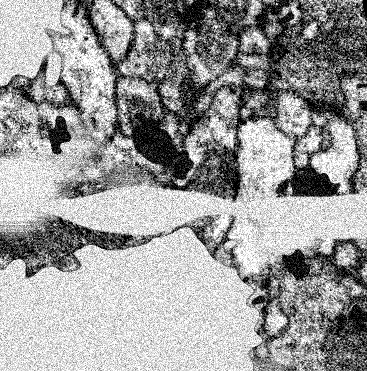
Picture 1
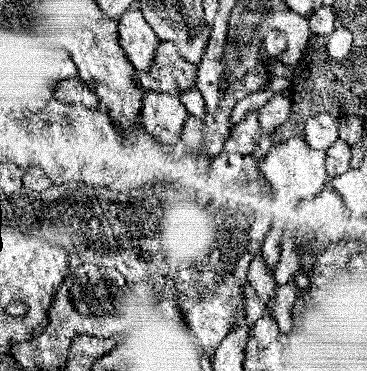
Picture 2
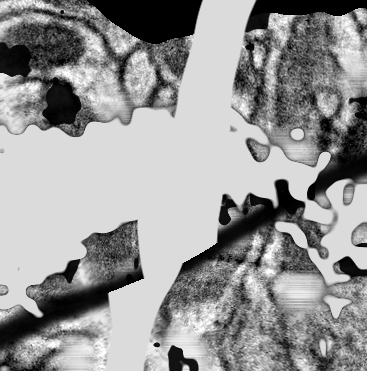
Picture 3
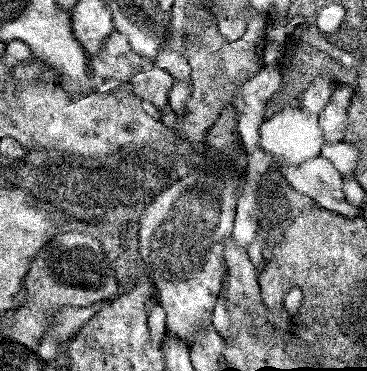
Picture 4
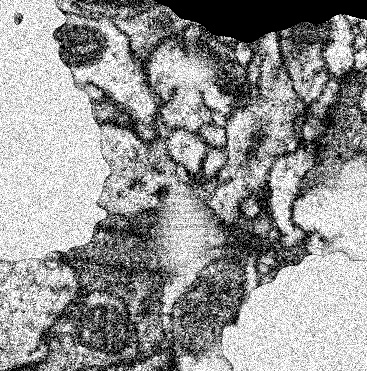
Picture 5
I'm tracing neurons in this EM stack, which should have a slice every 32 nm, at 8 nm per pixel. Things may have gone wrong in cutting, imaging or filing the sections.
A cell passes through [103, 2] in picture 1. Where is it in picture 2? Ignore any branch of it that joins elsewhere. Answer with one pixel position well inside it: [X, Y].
[140, 43]

